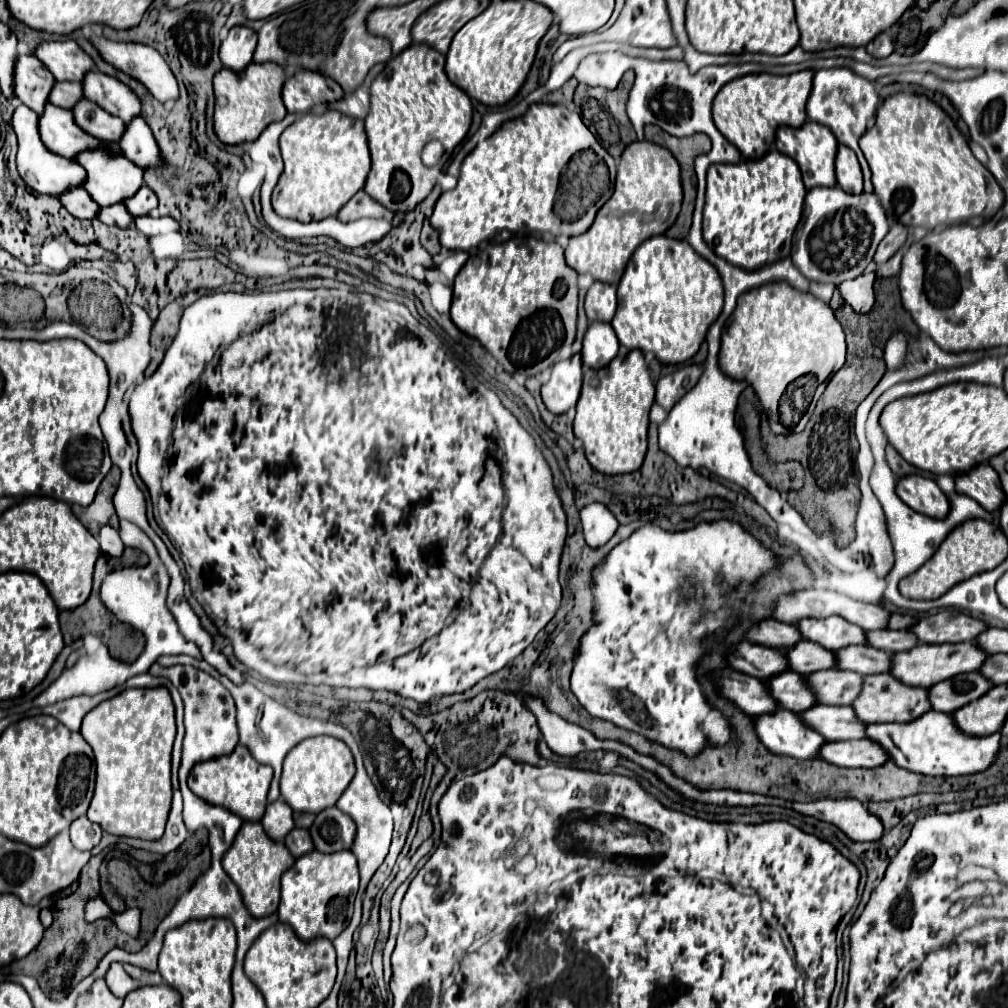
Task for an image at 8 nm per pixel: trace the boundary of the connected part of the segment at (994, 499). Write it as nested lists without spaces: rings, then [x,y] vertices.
[[[979,464],[977,468],[955,476],[955,490],[959,494],[971,496],[989,512],[995,512],[1007,498],[1001,488],[999,474],[989,464]]]

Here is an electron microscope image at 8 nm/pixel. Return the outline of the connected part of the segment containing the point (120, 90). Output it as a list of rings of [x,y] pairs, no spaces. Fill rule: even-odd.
[[[89,72],[83,82],[83,94],[87,100],[93,100],[113,116],[121,118],[125,124],[141,116],[139,96],[115,76],[103,72]]]

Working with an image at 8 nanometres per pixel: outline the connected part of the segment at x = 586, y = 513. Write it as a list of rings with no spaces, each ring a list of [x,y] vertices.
[[[593,502],[581,510],[581,524],[583,524],[585,542],[591,548],[607,544],[619,526],[613,512],[601,502]]]

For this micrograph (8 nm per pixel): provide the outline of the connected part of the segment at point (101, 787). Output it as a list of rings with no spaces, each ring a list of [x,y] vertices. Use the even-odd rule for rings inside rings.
[[[165,686],[123,690],[117,698],[101,702],[83,718],[81,734],[91,744],[97,764],[95,794],[87,810],[87,818],[109,834],[159,840],[163,836],[171,808],[171,748],[175,740],[175,706],[169,690]]]

